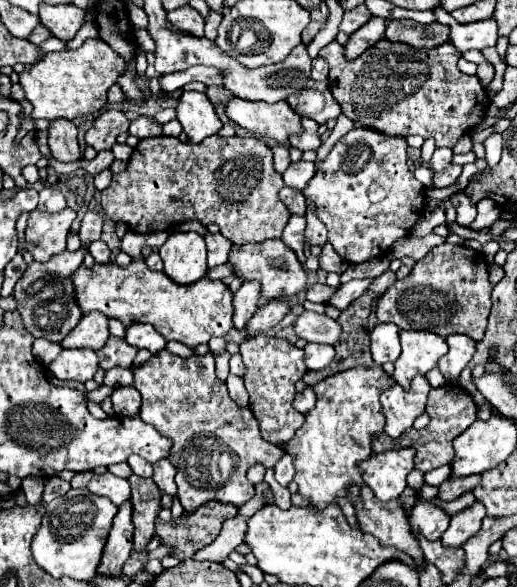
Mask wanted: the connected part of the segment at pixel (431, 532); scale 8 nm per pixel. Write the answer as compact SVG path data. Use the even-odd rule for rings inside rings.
M430 502L416 504L406 518L408 518L412 534L416 538L424 536L430 542L440 540L440 536L444 534L444 530L448 528L448 522L450 522L450 516Z

